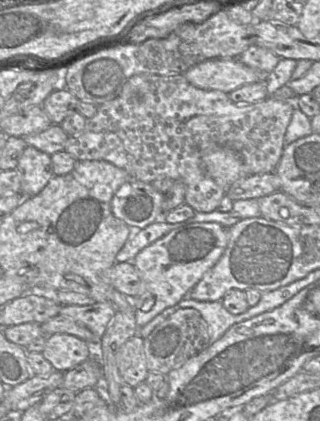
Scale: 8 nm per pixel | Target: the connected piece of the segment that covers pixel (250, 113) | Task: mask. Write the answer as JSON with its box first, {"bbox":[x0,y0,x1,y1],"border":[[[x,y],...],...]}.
{"bbox":[64,74,296,213],"border":[[[138,74],[132,76],[123,86],[123,89],[118,97],[98,106],[97,113],[87,119],[85,128],[78,136],[71,136],[67,139],[64,151],[72,155],[77,161],[85,160],[103,160],[107,161],[118,168],[125,170],[133,180],[140,180],[145,183],[152,183],[159,178],[171,178],[174,181],[180,181],[186,188],[185,203],[189,205],[195,212],[210,213],[217,210],[222,198],[225,195],[225,190],[217,185],[204,171],[202,157],[219,147],[226,147],[238,153],[244,163],[246,174],[255,175],[275,171],[284,149],[284,136],[287,127],[291,121],[292,114],[296,106],[287,102],[276,100],[271,96],[262,101],[250,104],[236,104],[232,102],[228,94],[219,90],[203,90],[191,85],[183,74],[174,75],[155,75],[155,74]]]}

